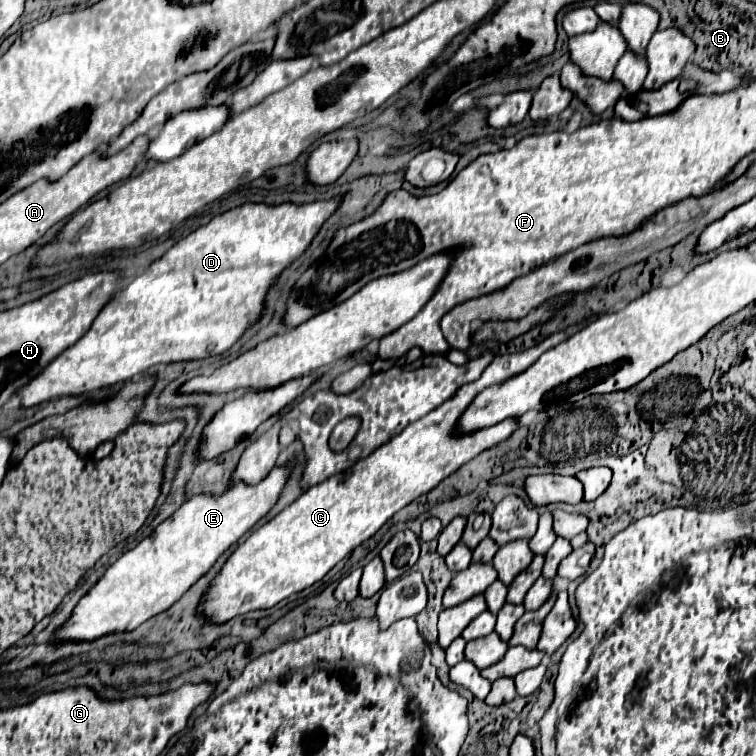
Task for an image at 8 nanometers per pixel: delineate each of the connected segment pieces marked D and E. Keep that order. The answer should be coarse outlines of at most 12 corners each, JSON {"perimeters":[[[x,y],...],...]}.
{"perimeters":[[[343,194],[241,204],[115,294],[23,406],[229,350]],[[259,484],[191,496],[79,600],[57,640],[171,608],[277,504]]]}

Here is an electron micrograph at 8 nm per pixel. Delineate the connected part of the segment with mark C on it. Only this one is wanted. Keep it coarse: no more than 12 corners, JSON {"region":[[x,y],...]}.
{"region":[[567,338],[479,380],[239,544],[199,612],[227,622],[319,582],[395,512],[519,420],[467,436],[481,390]]}

